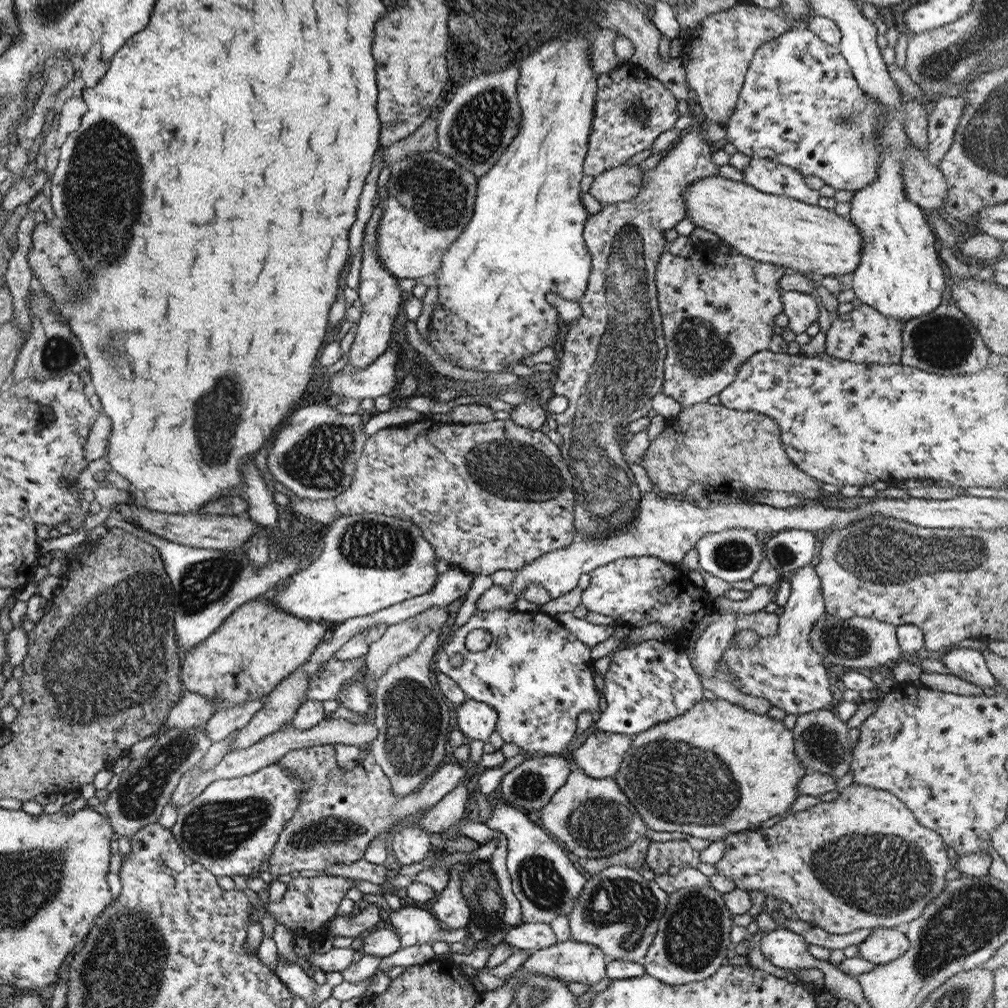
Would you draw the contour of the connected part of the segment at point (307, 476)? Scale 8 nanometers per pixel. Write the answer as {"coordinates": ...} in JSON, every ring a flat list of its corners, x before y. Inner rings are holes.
{"coordinates":[[316,402,299,405,280,427,268,452,268,469,275,480,297,496,308,500,334,499,350,486,356,472,356,462,368,440,364,432,366,418,360,411,343,414,332,406]]}

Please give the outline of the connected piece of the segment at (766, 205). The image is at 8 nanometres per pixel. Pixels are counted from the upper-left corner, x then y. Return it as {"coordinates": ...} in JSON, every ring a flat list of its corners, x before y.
{"coordinates":[[720,175,704,178,687,187,684,199,687,209,686,217,690,217,695,227,702,227,706,231,716,233,722,243,728,243,734,248,735,253,740,255,779,267,788,267,798,273,813,272,820,278,850,274,860,264,865,238,852,221,838,216,833,210,805,204,794,198,764,194,748,184,726,180]]}

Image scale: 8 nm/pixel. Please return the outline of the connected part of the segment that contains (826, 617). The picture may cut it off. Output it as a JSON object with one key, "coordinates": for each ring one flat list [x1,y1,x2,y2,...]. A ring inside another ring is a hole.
{"coordinates":[[828,613,820,616,818,622,810,630,812,648,823,659,828,658,834,665,854,668,859,671,869,671,871,668,882,667,885,664,901,658,903,651,897,639,897,626,876,620,876,618,854,617,838,618]]}

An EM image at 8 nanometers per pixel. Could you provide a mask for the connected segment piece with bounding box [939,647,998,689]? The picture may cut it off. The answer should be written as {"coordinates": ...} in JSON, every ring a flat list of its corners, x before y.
{"coordinates":[[954,648,939,655,950,675,978,687,998,688,992,672,986,667,982,652,972,648]]}

